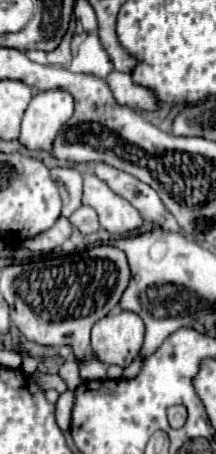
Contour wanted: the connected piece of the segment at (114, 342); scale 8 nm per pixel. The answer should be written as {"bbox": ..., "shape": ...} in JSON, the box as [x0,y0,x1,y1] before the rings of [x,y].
{"bbox":[91,312,145,368],"shape":[[[117,312],[93,324],[91,350],[103,364],[119,364],[127,368],[143,346],[145,326],[133,312]]]}

